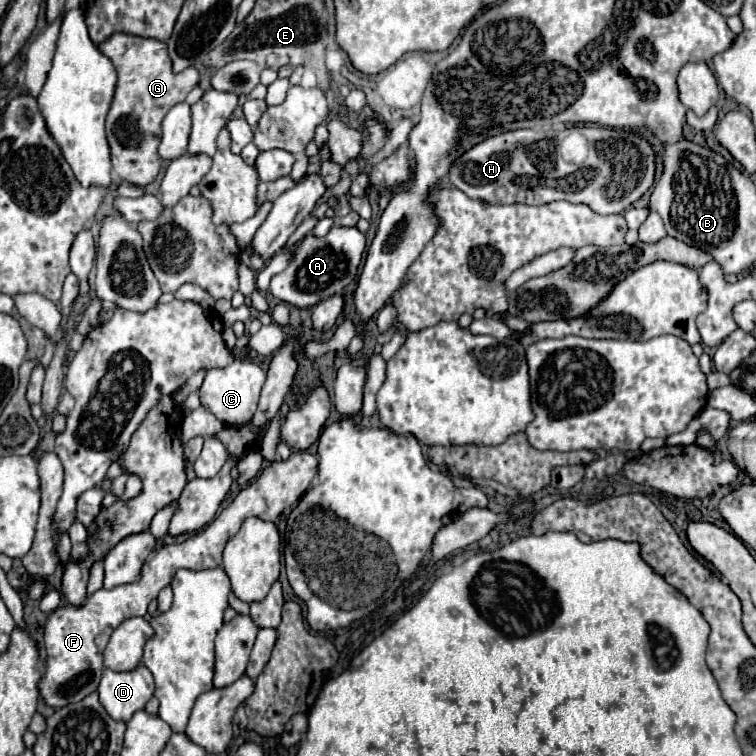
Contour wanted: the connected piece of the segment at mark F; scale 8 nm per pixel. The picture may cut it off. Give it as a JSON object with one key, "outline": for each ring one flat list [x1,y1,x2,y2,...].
{"outline":[[253,480,247,488,243,488,235,500,203,530,193,534,181,544,171,544,163,546,161,550,151,556,151,560,145,562,141,570,141,580,133,584,121,584,111,590,97,590,87,598,87,602,79,608,75,606,59,606,55,612,49,614,47,624,45,624,45,648,47,648,47,670,45,676,39,682,39,690,43,700,53,706,61,708,71,702,81,702,85,696,89,696,93,690,97,690,97,684,101,680,103,672,103,650,109,642,111,632,123,622,133,616,145,616,147,606,151,600,157,598,157,594,171,584,173,572,179,568,187,570,207,570,207,568,217,568,221,566,221,556,223,548,229,538,233,538,241,524,249,516,261,518,267,510,265,498,257,490,257,480]]}

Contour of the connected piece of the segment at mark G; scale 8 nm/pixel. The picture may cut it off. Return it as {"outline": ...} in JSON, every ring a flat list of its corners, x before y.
{"outline":[[113,34,99,50,113,62,117,70,117,88,105,120,105,134,111,150,111,162,115,174,133,184,145,188,151,184,161,168,157,146,161,142,161,122,165,114,199,84,197,68,185,68,175,74,167,44,153,38,141,38,131,34]]}

